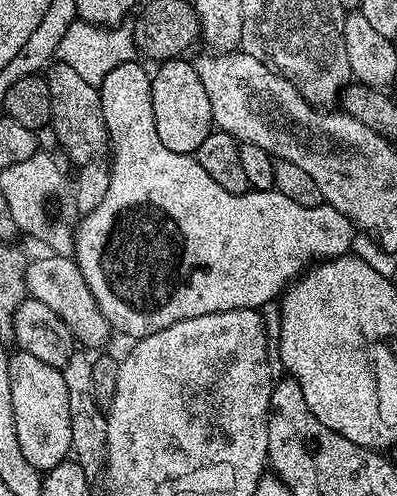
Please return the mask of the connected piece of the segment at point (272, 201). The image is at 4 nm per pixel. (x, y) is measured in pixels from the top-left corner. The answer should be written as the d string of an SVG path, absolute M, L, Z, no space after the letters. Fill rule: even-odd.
M134 59L127 63L119 63L115 71L107 75L100 85L101 102L103 103L103 119L109 132L109 145L113 149L113 161L109 170L109 186L107 195L103 195L103 203L95 207L95 211L84 214L77 225L77 234L73 237L72 256L75 258L79 271L83 271L83 279L87 279L87 287L91 287L91 295L95 295L95 303L99 303L99 311L108 319L110 326L121 333L126 333L132 339L140 339L151 335L155 331L163 331L163 327L171 327L171 323L183 319L195 319L199 315L211 315L219 311L232 309L260 310L269 300L289 288L310 263L320 263L331 257L342 257L348 254L355 245L355 226L353 222L327 204L315 207L303 207L287 195L277 192L276 189L259 189L248 193L232 193L223 191L203 167L199 167L196 156L187 153L176 153L163 147L163 139L159 139L159 131L155 131L155 107L151 103L151 87L153 79L150 70L140 65L140 60Z

